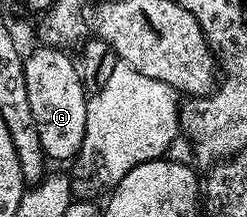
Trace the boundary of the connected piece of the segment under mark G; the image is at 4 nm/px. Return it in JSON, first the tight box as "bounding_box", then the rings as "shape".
{"bounding_box":[24,45,88,160],"shape":[[[40,45],[40,48],[24,60],[24,73],[26,75],[26,93],[30,97],[30,113],[34,113],[34,125],[38,125],[38,141],[42,141],[42,149],[49,160],[68,159],[75,160],[80,154],[82,137],[86,133],[86,105],[88,95],[79,66],[74,62],[67,50],[57,49],[52,45]]]}

